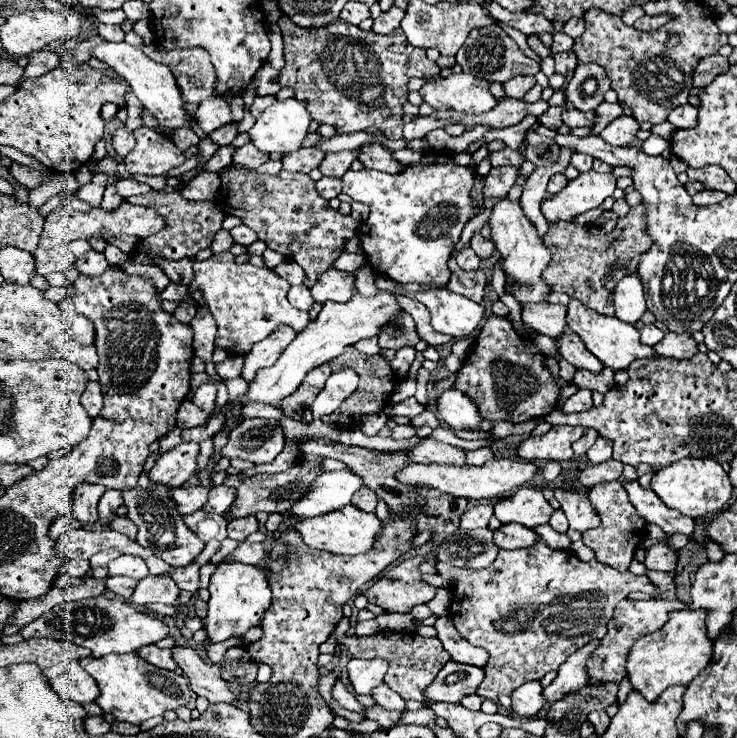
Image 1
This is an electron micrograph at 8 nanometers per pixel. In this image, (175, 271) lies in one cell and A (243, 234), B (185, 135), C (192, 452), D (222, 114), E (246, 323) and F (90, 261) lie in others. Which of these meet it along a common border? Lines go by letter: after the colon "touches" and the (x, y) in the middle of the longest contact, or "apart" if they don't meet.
A: apart
B: apart
C: apart
D: apart
E: touches (192, 271)
F: apart

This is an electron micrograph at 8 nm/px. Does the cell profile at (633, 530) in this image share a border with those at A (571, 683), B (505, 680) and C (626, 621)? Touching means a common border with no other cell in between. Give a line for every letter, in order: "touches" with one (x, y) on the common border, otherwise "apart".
A: apart
B: touches (610, 565)
C: apart

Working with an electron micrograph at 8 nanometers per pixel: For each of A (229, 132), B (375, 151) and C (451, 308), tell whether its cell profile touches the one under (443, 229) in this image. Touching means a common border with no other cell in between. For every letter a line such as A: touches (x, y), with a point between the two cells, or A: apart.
A: apart
B: touches (383, 171)
C: touches (436, 289)

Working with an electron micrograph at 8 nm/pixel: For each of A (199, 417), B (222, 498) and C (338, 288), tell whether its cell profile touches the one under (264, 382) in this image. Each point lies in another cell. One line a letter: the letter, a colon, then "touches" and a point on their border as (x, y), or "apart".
A: apart
B: apart
C: touches (340, 301)

